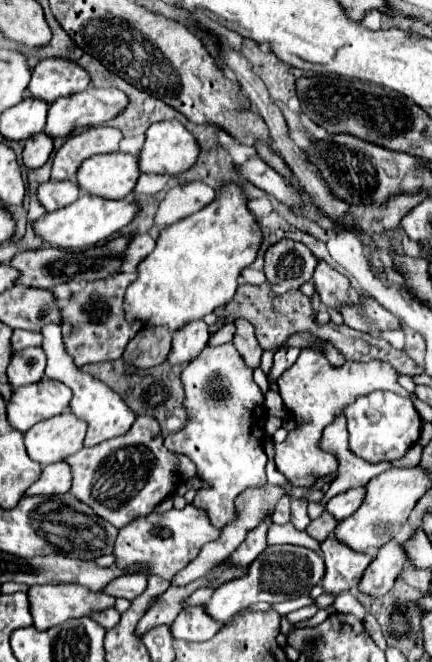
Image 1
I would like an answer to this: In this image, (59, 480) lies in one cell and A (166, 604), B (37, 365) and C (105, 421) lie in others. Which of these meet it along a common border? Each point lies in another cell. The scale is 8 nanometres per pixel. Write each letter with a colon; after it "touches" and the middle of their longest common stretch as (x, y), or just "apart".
A: apart
B: apart
C: apart

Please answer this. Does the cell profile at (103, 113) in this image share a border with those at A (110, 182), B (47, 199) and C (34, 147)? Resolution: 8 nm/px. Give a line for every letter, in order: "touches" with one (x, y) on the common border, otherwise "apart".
A: apart
B: apart
C: touches (48, 134)

